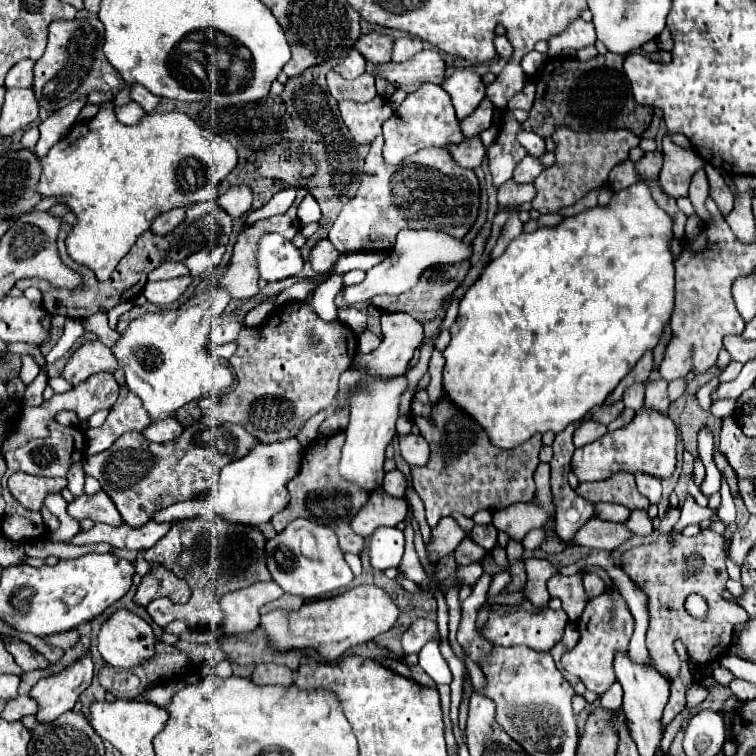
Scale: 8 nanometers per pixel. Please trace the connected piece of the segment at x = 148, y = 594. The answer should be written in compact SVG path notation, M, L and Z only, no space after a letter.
M150 564L150 572L142 578L134 600L146 606L150 600L160 596L170 596L170 598L176 598L178 602L180 600L186 602L190 598L190 586L182 582L178 576L174 576L166 566Z

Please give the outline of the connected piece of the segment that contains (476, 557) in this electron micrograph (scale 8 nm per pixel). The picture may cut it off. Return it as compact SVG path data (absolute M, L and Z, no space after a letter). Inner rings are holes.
M464 538L464 540L460 542L460 546L456 548L456 552L454 552L454 558L456 558L456 564L458 564L458 562L462 562L462 564L472 564L472 562L480 562L486 554L488 554L488 552L486 552L482 546L478 546L476 542L472 542L470 538Z

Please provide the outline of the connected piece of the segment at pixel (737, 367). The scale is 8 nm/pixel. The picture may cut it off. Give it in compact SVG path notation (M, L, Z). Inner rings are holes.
M732 360L732 362L722 370L720 382L730 382L730 380L734 380L734 378L740 374L740 370L742 370L742 364L736 362L736 360Z

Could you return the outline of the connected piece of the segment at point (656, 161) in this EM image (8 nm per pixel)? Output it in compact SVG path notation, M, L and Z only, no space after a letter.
M658 150L646 152L646 154L636 162L636 170L638 170L644 178L658 178L660 168L662 168L662 152L658 152Z

